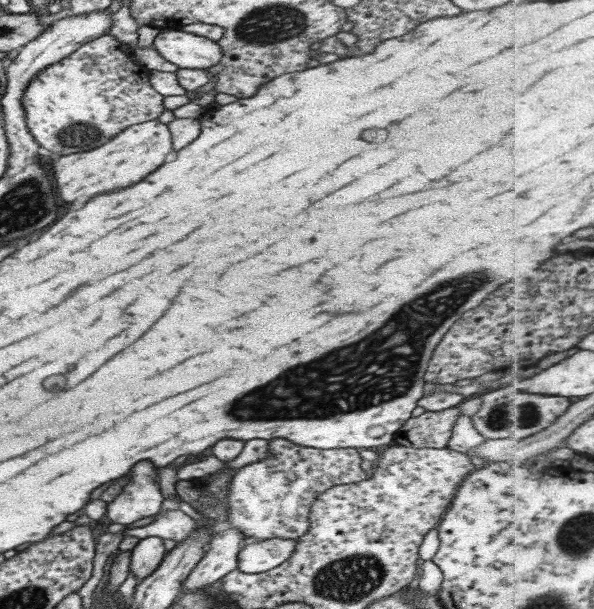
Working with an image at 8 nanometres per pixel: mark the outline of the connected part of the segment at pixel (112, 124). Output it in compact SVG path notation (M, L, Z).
M106 34L92 41L83 43L78 49L74 50L70 55L63 57L60 61L57 61L55 64L45 67L43 70L40 70L27 84L24 88L21 104L22 109L25 113L25 124L27 129L30 132L30 135L36 140L36 143L40 147L44 147L51 153L54 153L53 156L64 156L71 153L80 153L83 151L90 151L99 145L104 145L107 141L110 141L112 137L118 135L123 129L130 127L130 125L139 124L144 121L152 121L157 119L157 117L165 110L162 106L162 99L159 93L156 93L149 82L149 69L146 69L142 64L138 64L131 58L130 47L127 44L121 44L119 41L116 41L114 37L110 34Z

